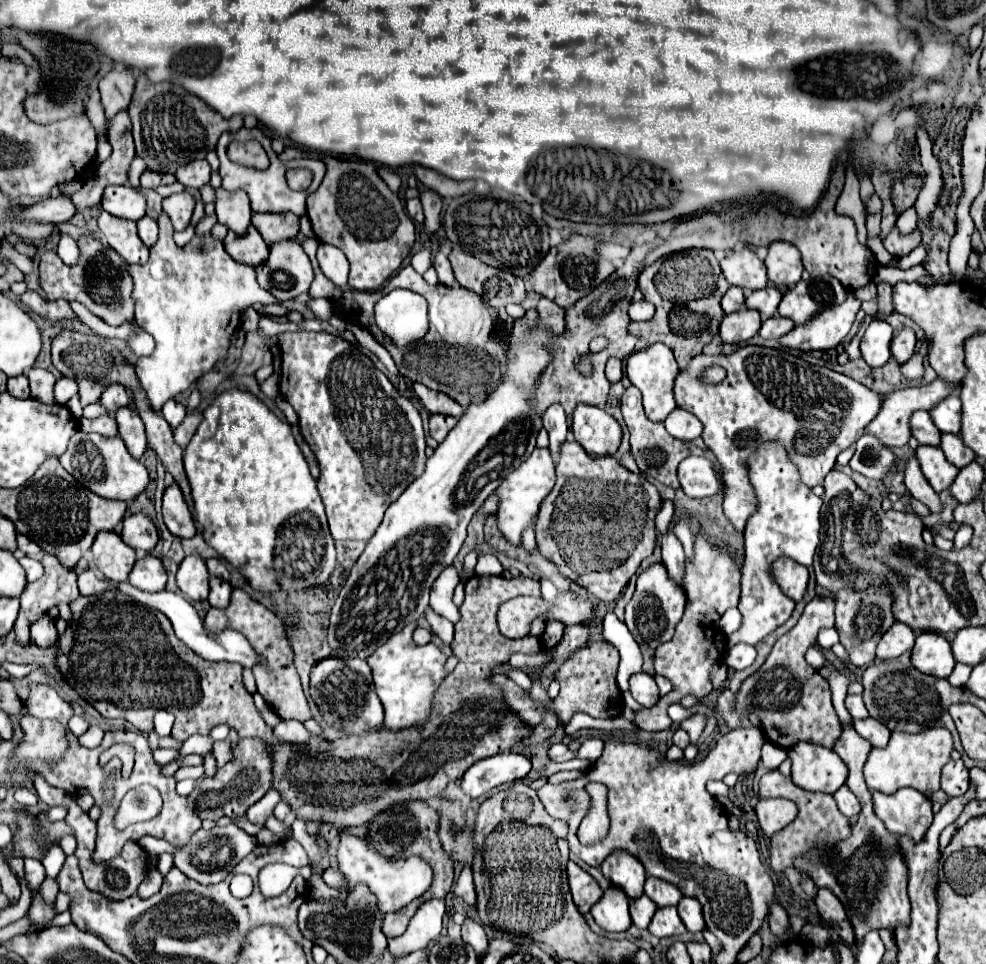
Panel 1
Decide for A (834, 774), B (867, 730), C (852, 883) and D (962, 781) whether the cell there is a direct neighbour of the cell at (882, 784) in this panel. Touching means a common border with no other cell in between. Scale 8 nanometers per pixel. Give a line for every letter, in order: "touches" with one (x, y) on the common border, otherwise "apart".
A: apart
B: touches (887, 742)
C: touches (863, 772)
D: touches (940, 774)

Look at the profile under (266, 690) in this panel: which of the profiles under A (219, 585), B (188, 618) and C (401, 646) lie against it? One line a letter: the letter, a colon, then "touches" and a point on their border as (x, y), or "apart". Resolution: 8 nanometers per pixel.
A: touches (224, 607)
B: touches (243, 637)
C: apart

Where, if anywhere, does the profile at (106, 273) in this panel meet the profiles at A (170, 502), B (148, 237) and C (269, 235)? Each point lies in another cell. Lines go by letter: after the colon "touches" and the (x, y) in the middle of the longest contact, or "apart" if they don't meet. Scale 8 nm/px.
A: apart
B: apart
C: apart

